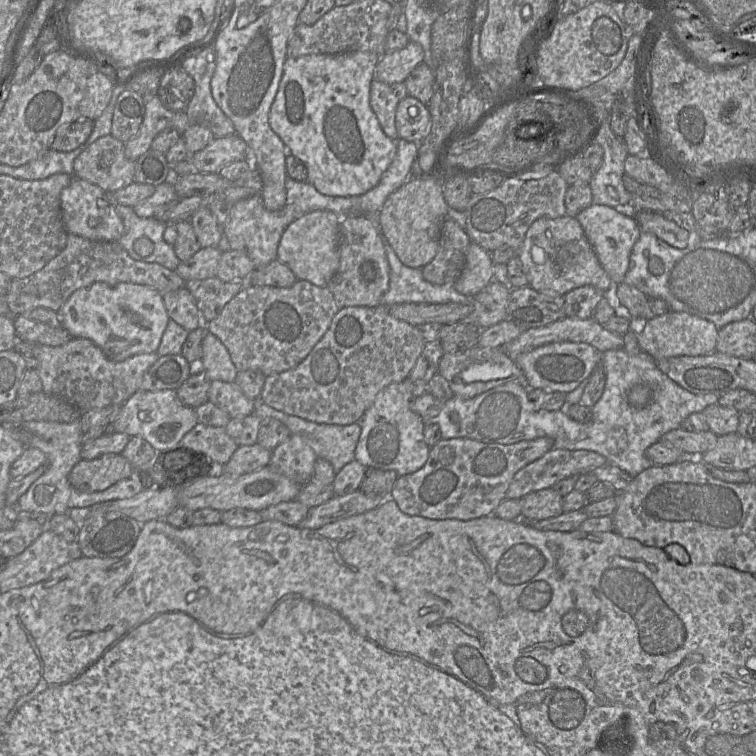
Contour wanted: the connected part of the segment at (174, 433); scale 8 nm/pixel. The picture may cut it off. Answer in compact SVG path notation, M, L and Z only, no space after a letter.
M176 390L137 391L124 404L112 423L114 431L130 437L140 436L151 444L156 452L164 452L179 445L181 439L197 424L196 409L183 405Z

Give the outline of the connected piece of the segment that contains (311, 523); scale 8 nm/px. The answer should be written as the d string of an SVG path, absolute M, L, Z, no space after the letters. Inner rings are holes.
M361 490L341 496L333 496L323 504L309 509L307 516L297 526L318 529L339 519L370 511L385 500L381 496L369 496Z

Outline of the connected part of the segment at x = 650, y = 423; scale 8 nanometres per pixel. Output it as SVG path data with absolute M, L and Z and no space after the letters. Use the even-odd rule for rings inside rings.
M636 328L627 331L623 338L622 348L600 353L600 365L606 375L605 387L601 398L591 407L592 419L587 423L573 420L562 410L536 410L522 381L510 381L470 399L453 395L441 402L431 393L425 393L413 398L411 409L420 415L425 425L437 424L442 439L469 438L488 444L508 445L549 437L556 449L597 452L608 460L608 464L635 477L653 465L646 456L648 447L667 432L679 428L689 415L717 403L719 397L693 394L670 379L657 367L656 361L640 349ZM636 385L651 389L651 398L644 407L634 407L628 402L628 393Z

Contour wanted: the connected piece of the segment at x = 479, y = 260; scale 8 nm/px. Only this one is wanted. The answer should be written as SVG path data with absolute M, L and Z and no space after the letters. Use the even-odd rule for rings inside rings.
M470 243L464 268L453 284L455 289L471 297L494 280L492 257L476 243Z

